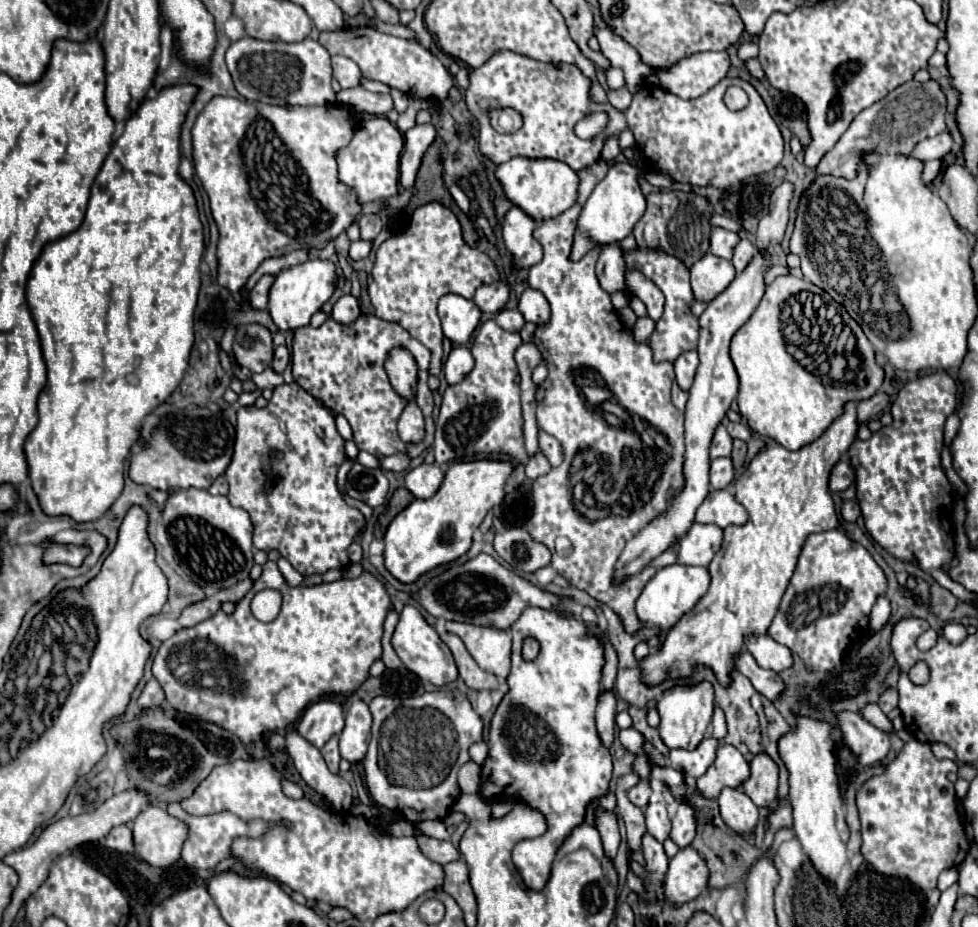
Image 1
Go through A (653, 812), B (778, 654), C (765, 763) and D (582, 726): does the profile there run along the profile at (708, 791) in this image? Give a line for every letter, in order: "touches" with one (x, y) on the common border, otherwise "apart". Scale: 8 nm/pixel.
A: apart
B: apart
C: touches (747, 777)
D: apart

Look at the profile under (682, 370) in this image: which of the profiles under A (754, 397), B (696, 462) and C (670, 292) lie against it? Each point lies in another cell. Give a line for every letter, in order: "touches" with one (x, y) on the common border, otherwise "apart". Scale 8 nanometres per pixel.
A: apart
B: touches (696, 369)
C: touches (682, 352)

